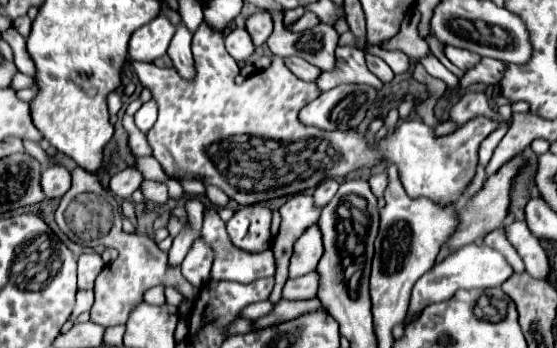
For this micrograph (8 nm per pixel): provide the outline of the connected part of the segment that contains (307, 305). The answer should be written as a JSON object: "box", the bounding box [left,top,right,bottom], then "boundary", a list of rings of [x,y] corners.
{"box":[254,298,322,328],"boundary":[[[312,298],[312,300],[294,300],[294,302],[288,302],[288,300],[280,300],[274,310],[258,320],[254,320],[254,328],[266,328],[270,324],[280,324],[280,322],[286,322],[286,320],[292,320],[294,316],[300,316],[304,312],[310,312],[314,308],[322,308],[322,304],[318,302],[318,298]]]}

